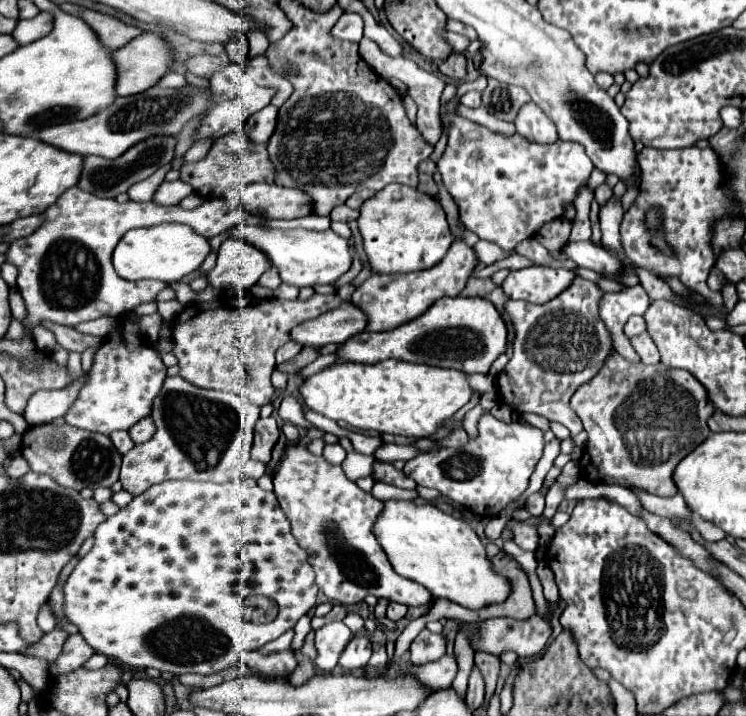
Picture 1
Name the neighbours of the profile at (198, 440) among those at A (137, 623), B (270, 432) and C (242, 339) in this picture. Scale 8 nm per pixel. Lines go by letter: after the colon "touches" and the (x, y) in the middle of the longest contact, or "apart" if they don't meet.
A: touches (181, 479)
B: touches (252, 437)
C: touches (207, 388)

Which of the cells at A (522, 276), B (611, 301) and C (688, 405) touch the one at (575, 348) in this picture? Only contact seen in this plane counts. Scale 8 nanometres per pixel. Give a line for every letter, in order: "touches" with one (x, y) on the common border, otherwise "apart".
A: touches (545, 301)
B: touches (604, 323)
C: touches (581, 385)

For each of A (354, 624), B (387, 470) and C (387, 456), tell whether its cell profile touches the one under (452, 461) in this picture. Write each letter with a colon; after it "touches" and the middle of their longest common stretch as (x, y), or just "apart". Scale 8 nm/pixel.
A: apart
B: touches (410, 477)
C: touches (414, 457)

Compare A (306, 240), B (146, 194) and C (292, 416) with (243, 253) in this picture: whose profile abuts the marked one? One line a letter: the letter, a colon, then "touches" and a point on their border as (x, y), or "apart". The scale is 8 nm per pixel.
A: touches (254, 247)
B: apart
C: apart

